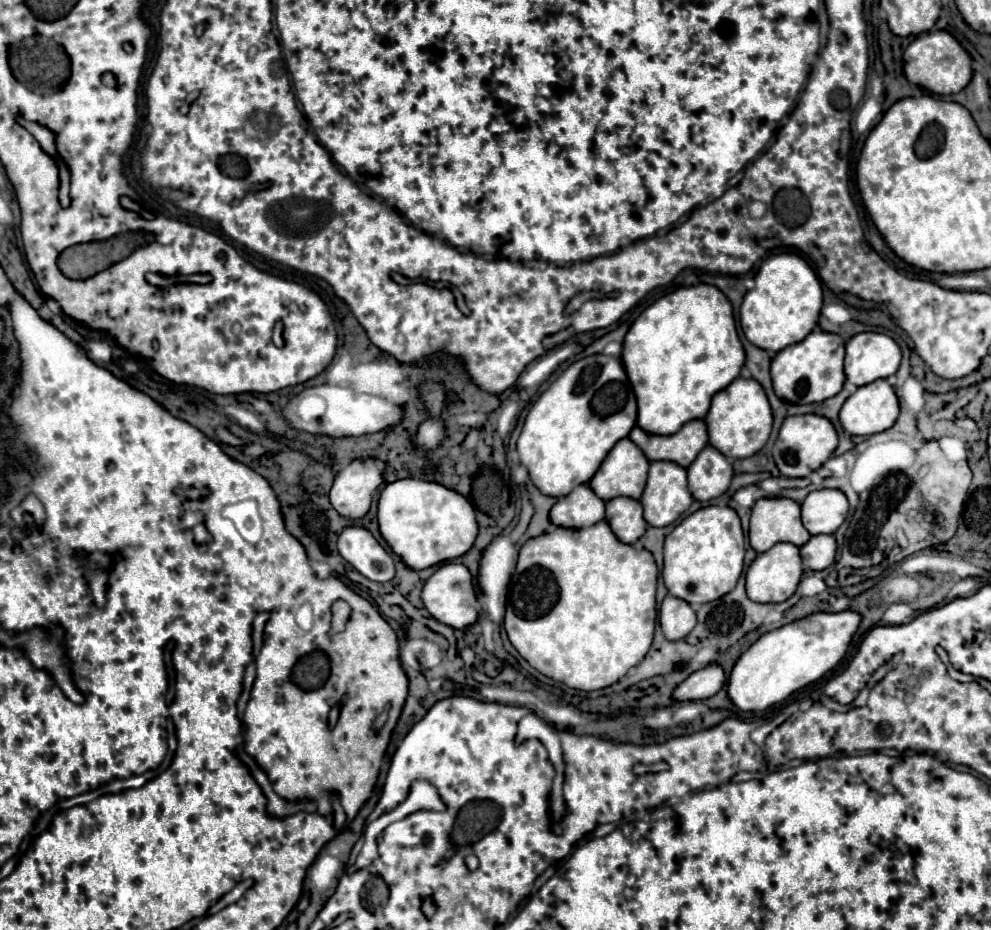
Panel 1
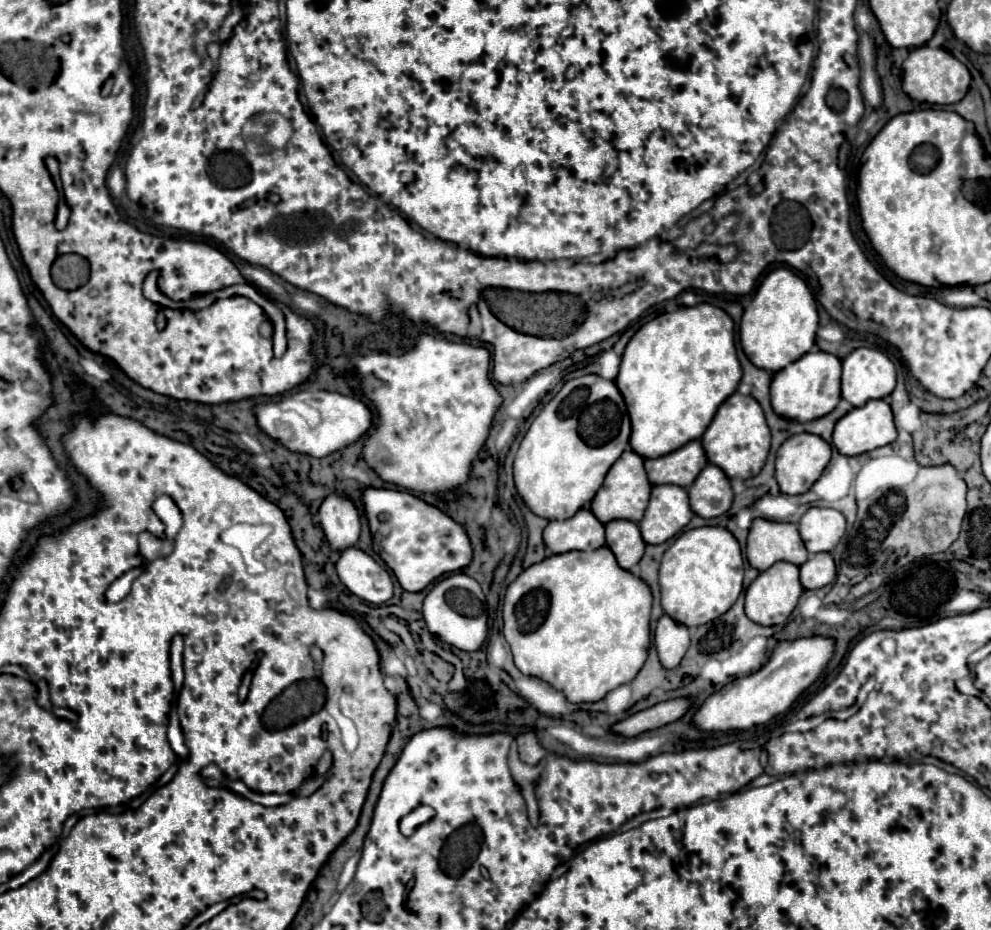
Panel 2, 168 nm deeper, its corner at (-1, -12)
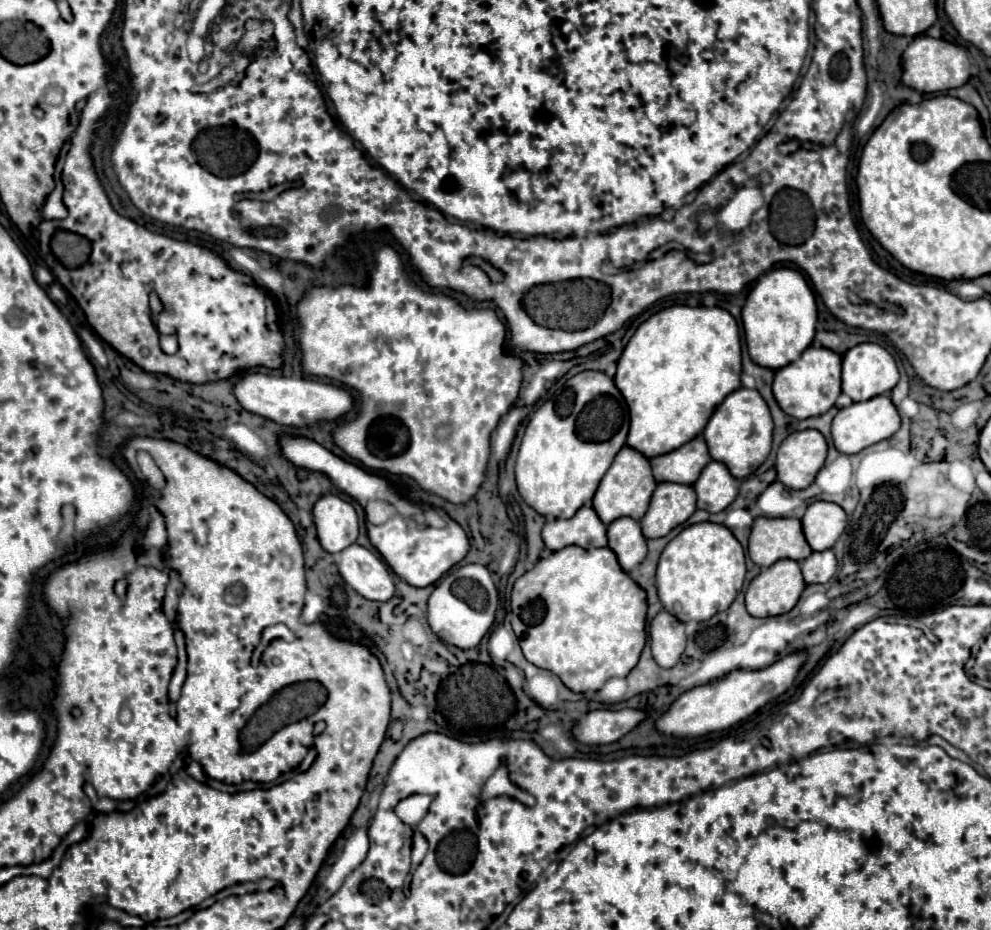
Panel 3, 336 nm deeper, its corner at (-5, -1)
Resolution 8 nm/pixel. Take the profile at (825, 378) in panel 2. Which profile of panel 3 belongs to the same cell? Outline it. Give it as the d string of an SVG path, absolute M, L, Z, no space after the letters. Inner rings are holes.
M811 344L793 364L775 372L773 394L781 410L799 420L825 414L841 394L841 356L829 348Z

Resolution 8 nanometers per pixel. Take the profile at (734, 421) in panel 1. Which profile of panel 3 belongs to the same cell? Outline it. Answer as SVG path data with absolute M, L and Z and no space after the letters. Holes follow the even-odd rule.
M737 388L731 392L707 422L703 436L709 444L709 454L713 460L723 462L735 478L745 478L753 474L771 452L773 420L769 408L757 390Z

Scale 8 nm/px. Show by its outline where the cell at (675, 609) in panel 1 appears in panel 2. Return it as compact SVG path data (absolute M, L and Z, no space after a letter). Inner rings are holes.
M663 615L655 629L655 647L661 667L665 669L677 667L689 647L689 629L669 619L669 615Z

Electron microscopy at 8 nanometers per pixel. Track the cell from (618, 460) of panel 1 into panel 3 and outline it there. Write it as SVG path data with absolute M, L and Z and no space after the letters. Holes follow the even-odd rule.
M625 446L615 456L609 472L603 476L599 488L593 496L593 508L605 524L609 524L621 516L631 516L635 520L641 520L643 514L647 512L647 506L649 506L649 500L651 500L655 486L657 486L657 482L653 480L649 460L641 452L637 452L635 448Z

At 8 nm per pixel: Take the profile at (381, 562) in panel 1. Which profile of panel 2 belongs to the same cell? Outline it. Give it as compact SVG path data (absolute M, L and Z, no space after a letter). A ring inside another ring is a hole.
M357 547L345 549L335 569L341 583L367 603L381 605L393 597L393 583L387 569Z

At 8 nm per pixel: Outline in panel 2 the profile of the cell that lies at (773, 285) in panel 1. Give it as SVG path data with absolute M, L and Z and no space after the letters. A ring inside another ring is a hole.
M785 267L773 269L761 281L753 301L741 317L741 347L755 367L777 373L813 349L817 323L817 305L805 281Z

